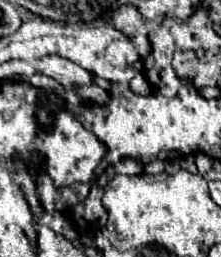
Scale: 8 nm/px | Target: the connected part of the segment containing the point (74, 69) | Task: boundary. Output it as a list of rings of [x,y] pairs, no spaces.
[[[56,54],[44,56],[38,64],[38,72],[58,80],[64,88],[76,88],[76,86],[92,84],[92,74],[88,70],[84,70],[78,64],[70,62],[68,58],[62,58]]]

